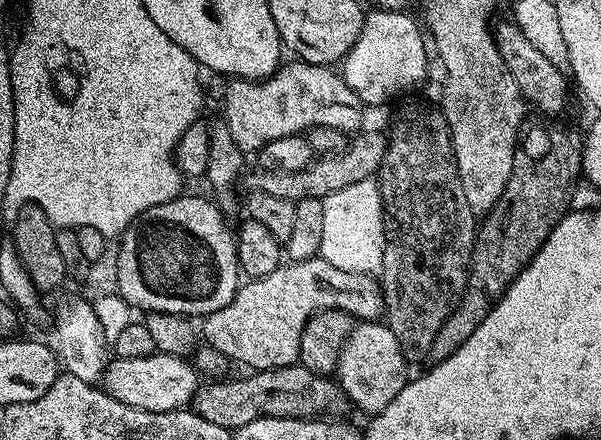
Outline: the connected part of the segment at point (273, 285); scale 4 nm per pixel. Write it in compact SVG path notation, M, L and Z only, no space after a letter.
M320 255L303 261L287 260L278 265L276 271L272 271L272 275L255 277L239 284L232 303L228 303L228 307L220 311L209 313L201 322L200 337L205 344L223 352L231 362L239 361L240 364L247 365L247 370L288 367L299 364L300 335L304 335L304 327L308 319L312 319L312 315L325 309L339 309L351 317L356 313L362 313L362 317L375 317L381 298L381 284L369 273L340 271L340 267L332 267L332 263L328 263Z

